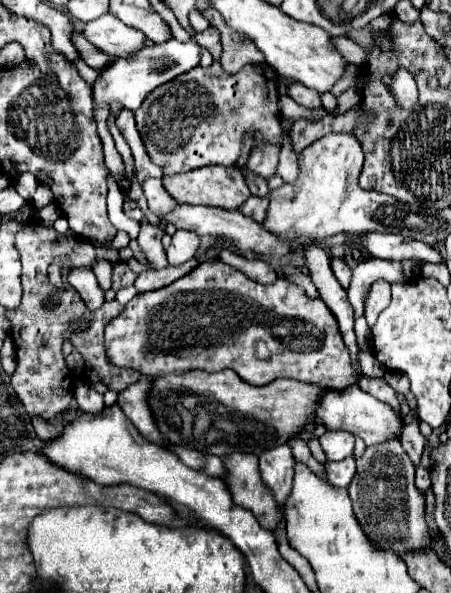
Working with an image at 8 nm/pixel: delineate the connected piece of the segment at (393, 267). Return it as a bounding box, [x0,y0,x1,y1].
[348,259,404,319]

